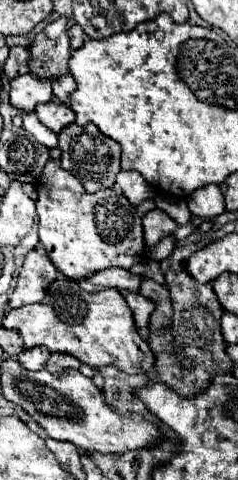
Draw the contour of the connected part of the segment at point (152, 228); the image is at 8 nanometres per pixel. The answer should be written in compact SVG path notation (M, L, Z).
M153 209L143 217L143 233L145 233L145 243L155 245L163 237L171 235L177 229L177 223L163 211Z

